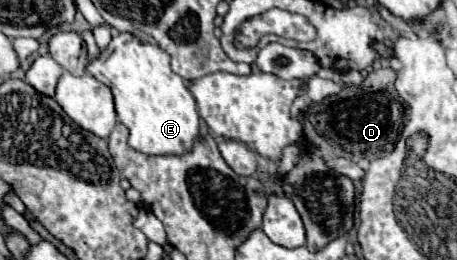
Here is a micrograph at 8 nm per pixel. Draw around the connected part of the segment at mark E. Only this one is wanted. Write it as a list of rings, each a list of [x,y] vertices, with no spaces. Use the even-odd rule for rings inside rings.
[[[116,33],[96,59],[90,59],[86,71],[108,85],[114,93],[118,119],[130,129],[128,145],[148,155],[186,153],[200,135],[196,101],[184,79],[170,67],[170,55],[150,43],[142,43],[132,33]]]

